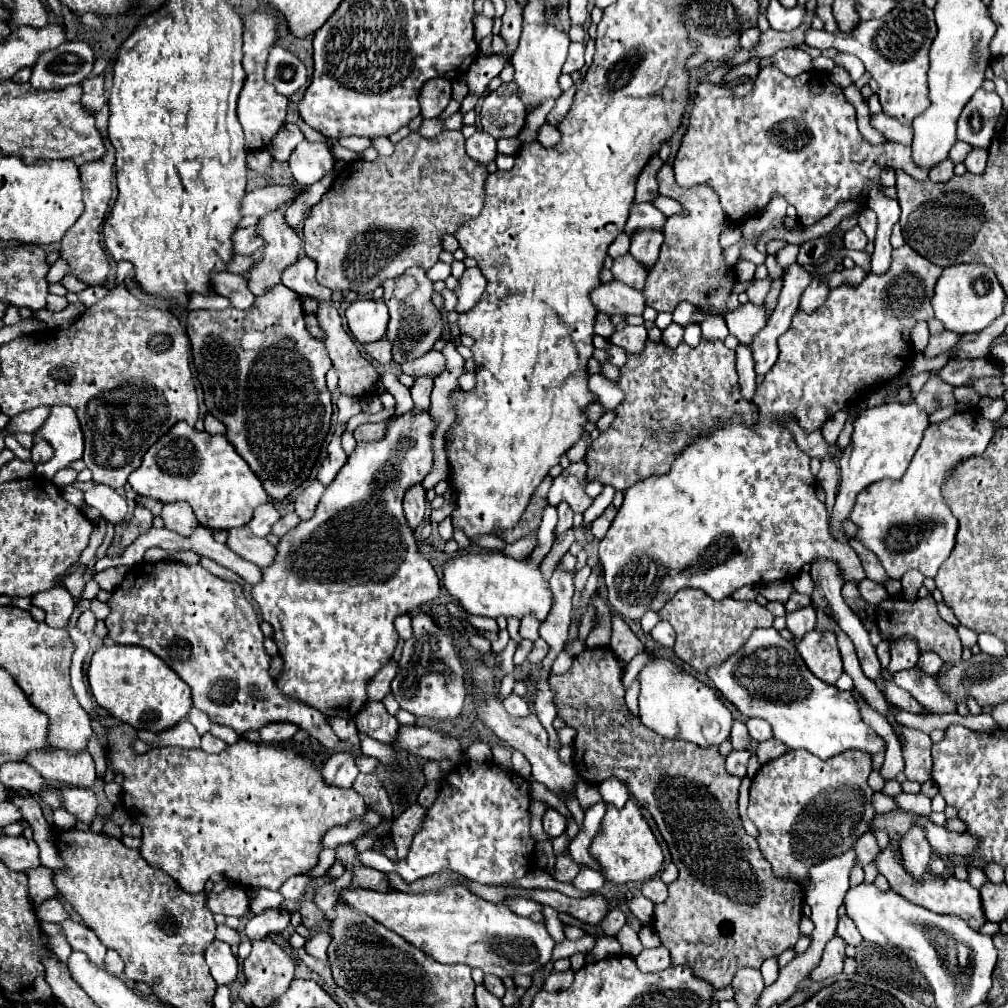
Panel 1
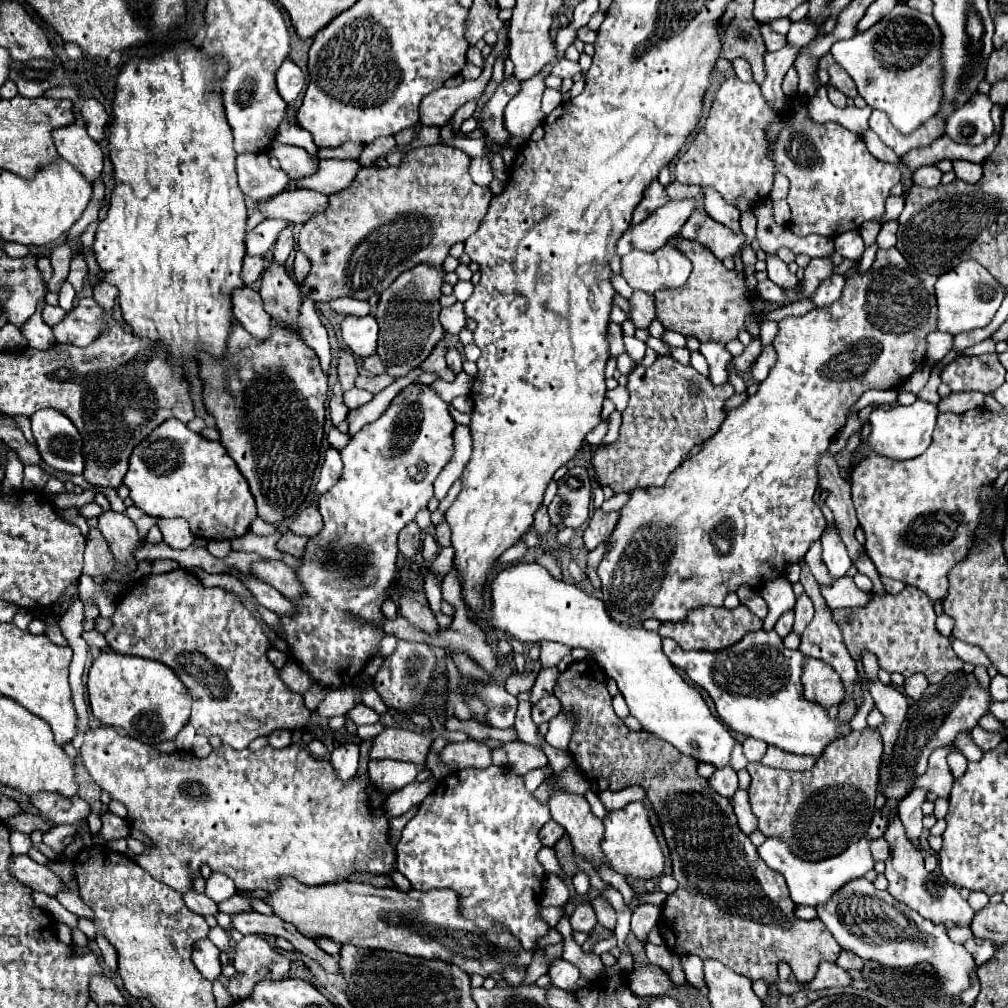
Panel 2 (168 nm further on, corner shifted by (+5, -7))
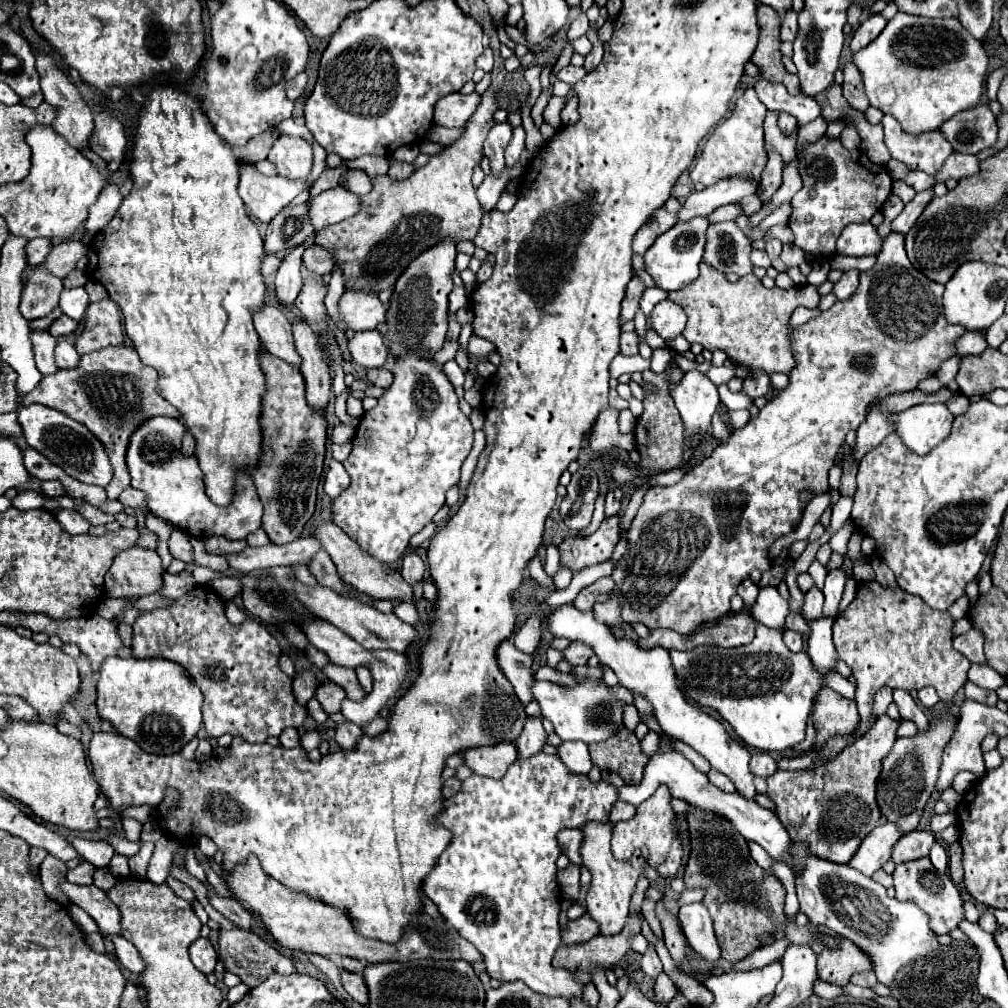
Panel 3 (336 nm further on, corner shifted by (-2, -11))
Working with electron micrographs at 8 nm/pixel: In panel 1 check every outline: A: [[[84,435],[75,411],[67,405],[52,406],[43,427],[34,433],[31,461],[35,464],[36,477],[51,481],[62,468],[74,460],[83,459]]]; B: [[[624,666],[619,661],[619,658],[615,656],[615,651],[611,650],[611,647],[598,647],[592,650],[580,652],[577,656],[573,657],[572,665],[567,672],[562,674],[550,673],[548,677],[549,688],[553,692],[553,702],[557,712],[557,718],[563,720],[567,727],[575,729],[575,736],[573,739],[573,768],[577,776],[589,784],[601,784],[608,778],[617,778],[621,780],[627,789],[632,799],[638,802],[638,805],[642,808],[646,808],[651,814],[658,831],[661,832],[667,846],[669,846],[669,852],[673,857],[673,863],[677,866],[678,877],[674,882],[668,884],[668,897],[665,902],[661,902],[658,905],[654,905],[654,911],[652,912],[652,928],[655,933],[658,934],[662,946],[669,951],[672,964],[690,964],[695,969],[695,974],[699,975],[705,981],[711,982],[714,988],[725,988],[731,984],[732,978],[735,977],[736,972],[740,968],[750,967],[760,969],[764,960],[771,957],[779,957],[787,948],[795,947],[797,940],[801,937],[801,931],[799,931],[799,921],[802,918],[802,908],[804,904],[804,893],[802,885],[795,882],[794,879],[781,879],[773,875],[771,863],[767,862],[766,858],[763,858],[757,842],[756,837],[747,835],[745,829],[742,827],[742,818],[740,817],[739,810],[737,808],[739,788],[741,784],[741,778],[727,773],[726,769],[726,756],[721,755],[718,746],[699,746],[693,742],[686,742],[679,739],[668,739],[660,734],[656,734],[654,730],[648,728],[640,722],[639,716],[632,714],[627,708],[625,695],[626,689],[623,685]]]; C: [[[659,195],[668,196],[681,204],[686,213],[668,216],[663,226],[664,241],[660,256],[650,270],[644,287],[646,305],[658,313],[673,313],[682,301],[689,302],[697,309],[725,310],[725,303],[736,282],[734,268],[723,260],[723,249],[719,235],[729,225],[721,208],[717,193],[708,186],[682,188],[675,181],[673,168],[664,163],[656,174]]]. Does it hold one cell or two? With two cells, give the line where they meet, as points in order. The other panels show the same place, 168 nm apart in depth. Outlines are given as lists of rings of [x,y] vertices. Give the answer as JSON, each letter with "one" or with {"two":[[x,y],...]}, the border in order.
{"A":{"two":[[34,435],[37,434],[44,437],[53,451],[52,457],[35,464]]},"B":"one","C":"one"}

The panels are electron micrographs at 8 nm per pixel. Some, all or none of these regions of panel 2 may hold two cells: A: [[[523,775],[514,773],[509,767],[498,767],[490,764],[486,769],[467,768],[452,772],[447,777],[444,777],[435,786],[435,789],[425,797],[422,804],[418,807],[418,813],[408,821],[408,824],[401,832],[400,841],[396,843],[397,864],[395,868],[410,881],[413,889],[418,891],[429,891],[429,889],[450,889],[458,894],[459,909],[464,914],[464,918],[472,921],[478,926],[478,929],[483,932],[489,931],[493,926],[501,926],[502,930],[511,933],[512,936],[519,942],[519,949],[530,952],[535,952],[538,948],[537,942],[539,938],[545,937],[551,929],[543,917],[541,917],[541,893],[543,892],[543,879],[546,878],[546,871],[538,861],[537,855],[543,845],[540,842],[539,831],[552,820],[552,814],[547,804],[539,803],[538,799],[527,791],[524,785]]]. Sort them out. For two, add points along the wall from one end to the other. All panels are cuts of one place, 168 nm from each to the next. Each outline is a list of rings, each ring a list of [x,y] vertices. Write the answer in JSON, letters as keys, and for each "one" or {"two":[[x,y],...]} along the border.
{"A":"one"}

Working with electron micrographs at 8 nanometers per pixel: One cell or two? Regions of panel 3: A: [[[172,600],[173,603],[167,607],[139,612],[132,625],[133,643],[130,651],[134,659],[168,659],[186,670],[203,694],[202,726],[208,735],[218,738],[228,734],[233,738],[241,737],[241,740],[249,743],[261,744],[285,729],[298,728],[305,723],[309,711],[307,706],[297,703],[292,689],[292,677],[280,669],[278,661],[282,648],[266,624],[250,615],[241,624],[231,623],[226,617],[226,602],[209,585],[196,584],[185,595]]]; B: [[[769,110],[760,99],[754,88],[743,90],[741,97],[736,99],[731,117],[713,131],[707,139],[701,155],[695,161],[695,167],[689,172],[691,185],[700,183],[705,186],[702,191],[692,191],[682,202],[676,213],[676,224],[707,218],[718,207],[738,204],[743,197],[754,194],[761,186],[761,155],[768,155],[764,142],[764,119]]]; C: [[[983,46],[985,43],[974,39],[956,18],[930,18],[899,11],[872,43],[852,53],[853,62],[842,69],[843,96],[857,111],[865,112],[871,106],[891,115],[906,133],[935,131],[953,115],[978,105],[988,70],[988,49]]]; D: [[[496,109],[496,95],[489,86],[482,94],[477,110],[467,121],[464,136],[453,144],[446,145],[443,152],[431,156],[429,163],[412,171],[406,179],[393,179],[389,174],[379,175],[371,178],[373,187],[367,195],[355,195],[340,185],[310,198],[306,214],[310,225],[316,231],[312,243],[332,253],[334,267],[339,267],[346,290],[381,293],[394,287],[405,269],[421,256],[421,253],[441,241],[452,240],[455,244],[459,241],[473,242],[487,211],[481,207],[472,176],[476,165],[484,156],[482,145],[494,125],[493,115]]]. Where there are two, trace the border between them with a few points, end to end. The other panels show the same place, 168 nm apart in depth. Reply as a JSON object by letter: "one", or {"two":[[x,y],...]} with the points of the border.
{"A":"one","B":{"two":[[757,186],[750,179],[737,176],[721,179],[715,184],[705,187]]},"C":{"two":[[852,62],[860,75],[863,90],[870,105]]},"D":{"two":[[358,196],[359,208],[354,214],[329,224],[316,232]]}}

